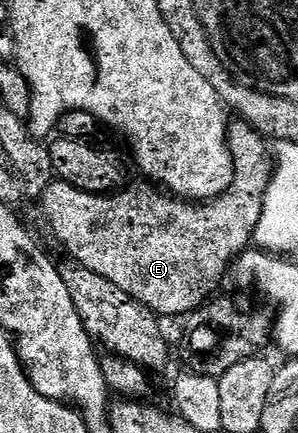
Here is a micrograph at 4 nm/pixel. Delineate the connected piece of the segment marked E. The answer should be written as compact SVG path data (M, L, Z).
M236 119L229 124L228 150L236 163L236 197L225 195L207 203L189 203L151 184L129 184L111 195L84 193L70 183L55 179L46 188L42 198L44 217L57 243L72 256L69 258L75 264L94 271L94 275L102 275L102 279L110 279L114 287L126 291L126 295L152 310L157 318L180 317L183 313L188 315L205 304L208 284L218 280L224 268L232 260L233 264L253 244L270 176L270 149L264 145L267 145L265 138L246 122Z

